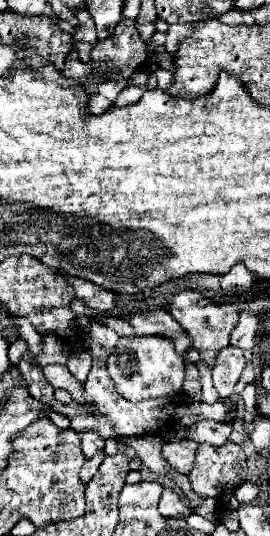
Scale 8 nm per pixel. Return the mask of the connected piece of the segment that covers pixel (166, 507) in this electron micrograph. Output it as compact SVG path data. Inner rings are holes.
M172 488L164 490L158 508L160 508L160 514L166 518L188 518L192 514L192 508L186 506L184 500Z

